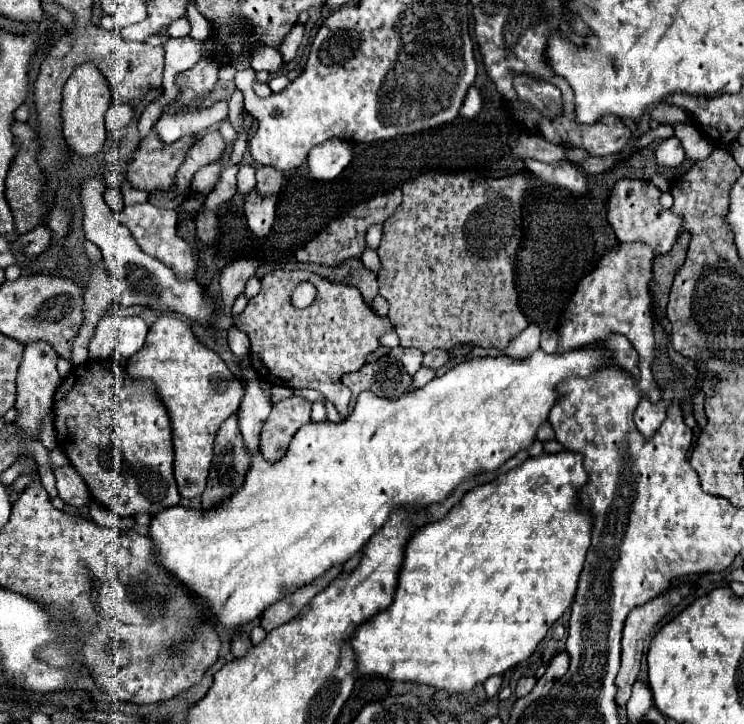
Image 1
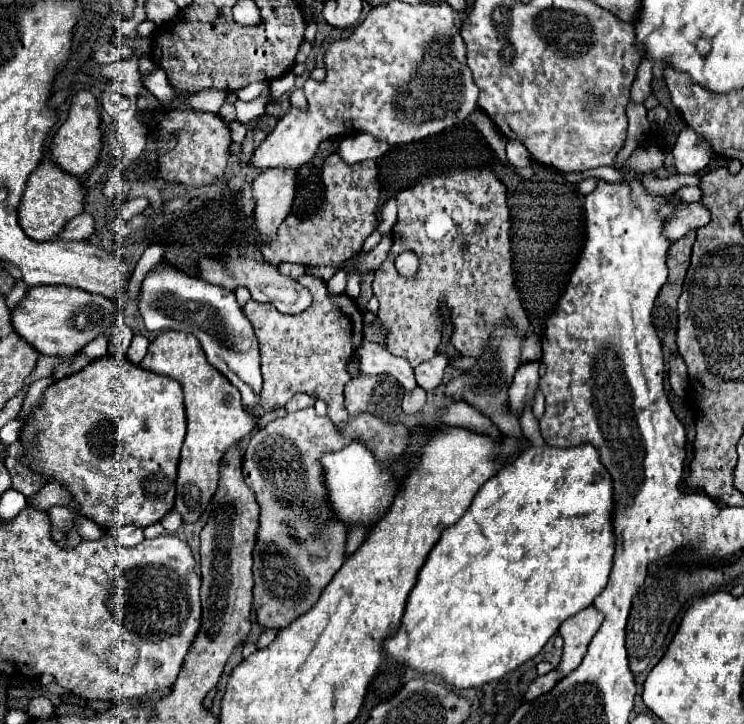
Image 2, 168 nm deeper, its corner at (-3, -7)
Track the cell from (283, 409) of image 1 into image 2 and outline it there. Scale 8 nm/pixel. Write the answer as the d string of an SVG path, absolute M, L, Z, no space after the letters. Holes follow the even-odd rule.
M314 408L286 414L250 438L242 474L260 506L260 528L252 552L252 606L256 610L258 624L264 630L282 630L306 614L344 564L348 526L340 522L334 516L332 506L328 506L320 456L326 452L338 452L358 440L374 454L378 464L388 466L386 462L402 456L408 446L408 438L410 430L404 424L390 426L372 414L356 416L354 426L348 424L346 432L338 432L330 418L318 416ZM286 528L290 528L296 536L290 536Z

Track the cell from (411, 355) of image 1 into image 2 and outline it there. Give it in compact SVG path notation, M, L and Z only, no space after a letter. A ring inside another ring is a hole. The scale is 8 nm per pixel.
M362 342L356 354L358 354L358 368L362 374L366 376L390 374L404 386L404 390L416 388L412 366L404 358L396 358L394 354L390 354L384 346Z

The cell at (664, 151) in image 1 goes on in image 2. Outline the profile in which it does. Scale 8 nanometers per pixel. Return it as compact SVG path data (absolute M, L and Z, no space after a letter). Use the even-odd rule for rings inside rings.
M686 126L676 138L672 154L678 174L698 174L702 168L708 166L714 150L702 136L696 134L694 128Z

